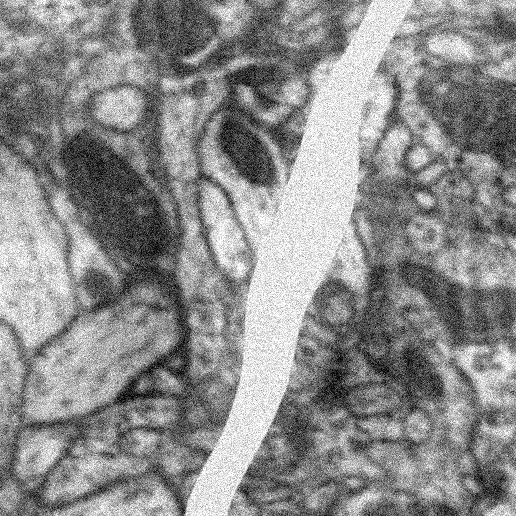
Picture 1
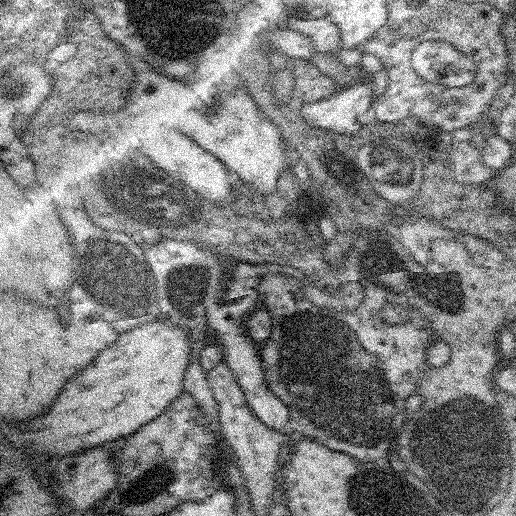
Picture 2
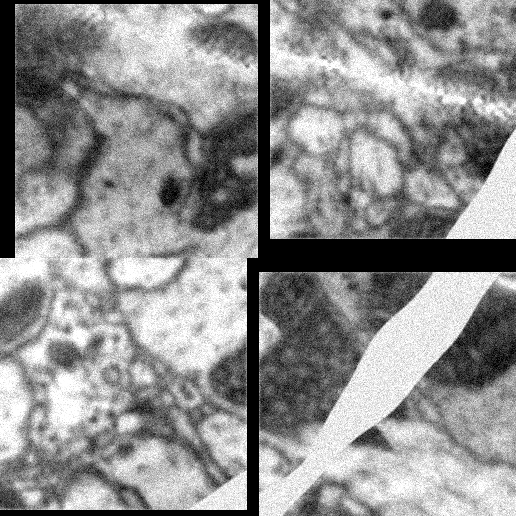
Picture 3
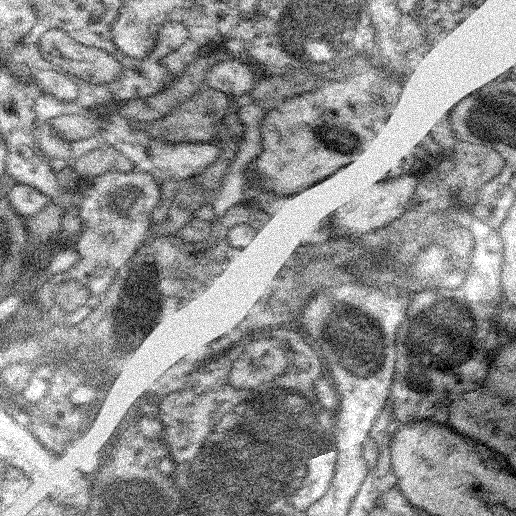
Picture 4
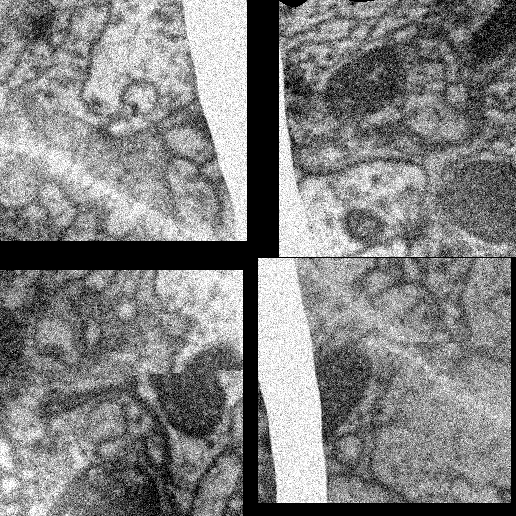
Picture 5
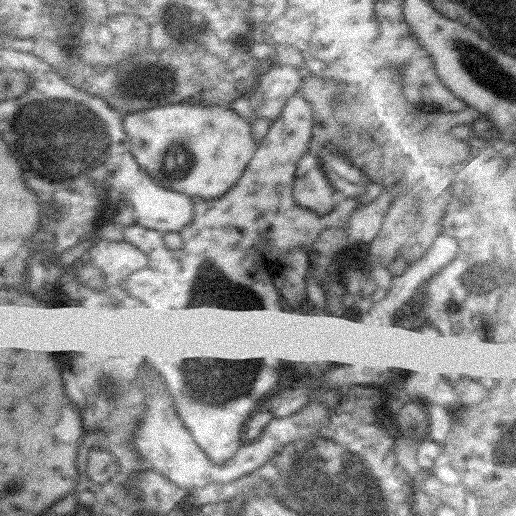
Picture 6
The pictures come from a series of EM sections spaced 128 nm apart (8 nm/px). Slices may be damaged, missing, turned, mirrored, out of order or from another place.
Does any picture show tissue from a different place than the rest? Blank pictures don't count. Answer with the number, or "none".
3

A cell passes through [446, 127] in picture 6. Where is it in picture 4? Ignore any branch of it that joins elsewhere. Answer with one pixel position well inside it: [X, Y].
[103, 159]

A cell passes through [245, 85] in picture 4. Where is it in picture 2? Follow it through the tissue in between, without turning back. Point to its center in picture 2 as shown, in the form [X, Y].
[294, 44]

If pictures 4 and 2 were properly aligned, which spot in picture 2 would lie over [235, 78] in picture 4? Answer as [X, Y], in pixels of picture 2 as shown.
[275, 40]

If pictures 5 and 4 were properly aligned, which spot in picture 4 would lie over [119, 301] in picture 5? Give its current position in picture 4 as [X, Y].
[205, 218]

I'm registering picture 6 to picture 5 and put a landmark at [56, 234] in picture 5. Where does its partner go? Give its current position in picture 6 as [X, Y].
[384, 200]

